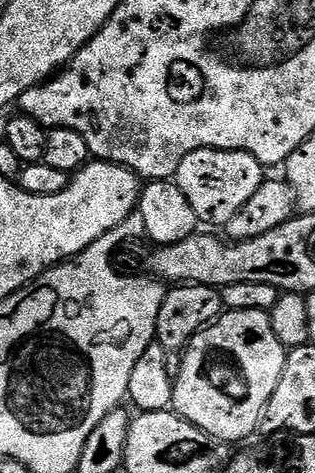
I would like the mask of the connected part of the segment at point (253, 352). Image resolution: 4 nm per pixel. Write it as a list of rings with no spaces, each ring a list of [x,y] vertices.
[[[226,310],[185,348],[181,368],[173,380],[172,410],[203,433],[236,445],[260,428],[267,401],[271,401],[271,393],[283,377],[286,354],[287,349],[271,329],[267,311]]]

